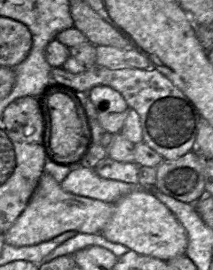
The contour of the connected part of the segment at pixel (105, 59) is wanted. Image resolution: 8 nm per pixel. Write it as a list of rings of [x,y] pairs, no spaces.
[[[95,46],[96,66],[109,69],[149,69],[150,61],[136,49],[119,49],[112,46]]]

